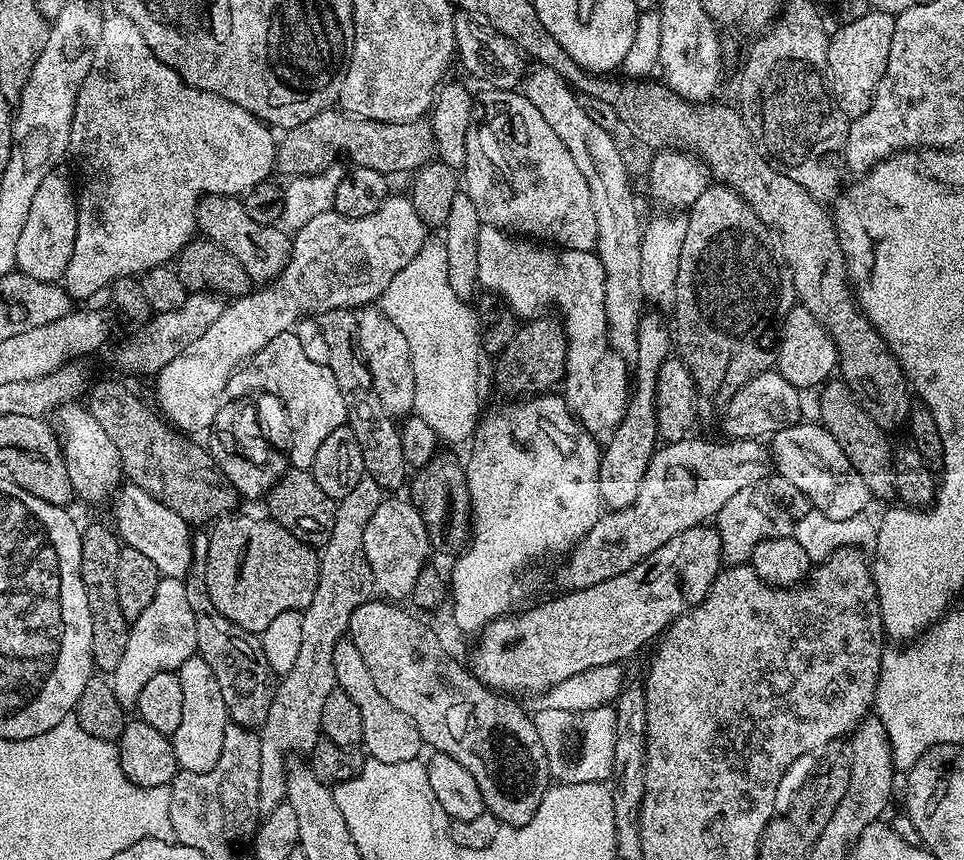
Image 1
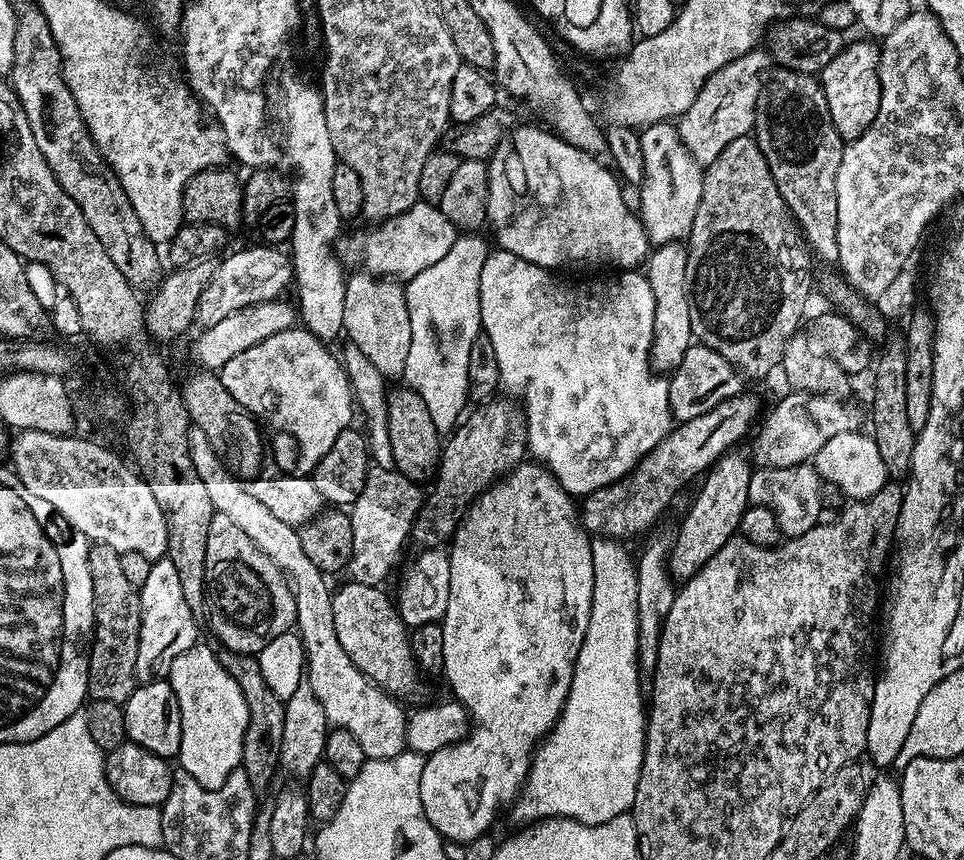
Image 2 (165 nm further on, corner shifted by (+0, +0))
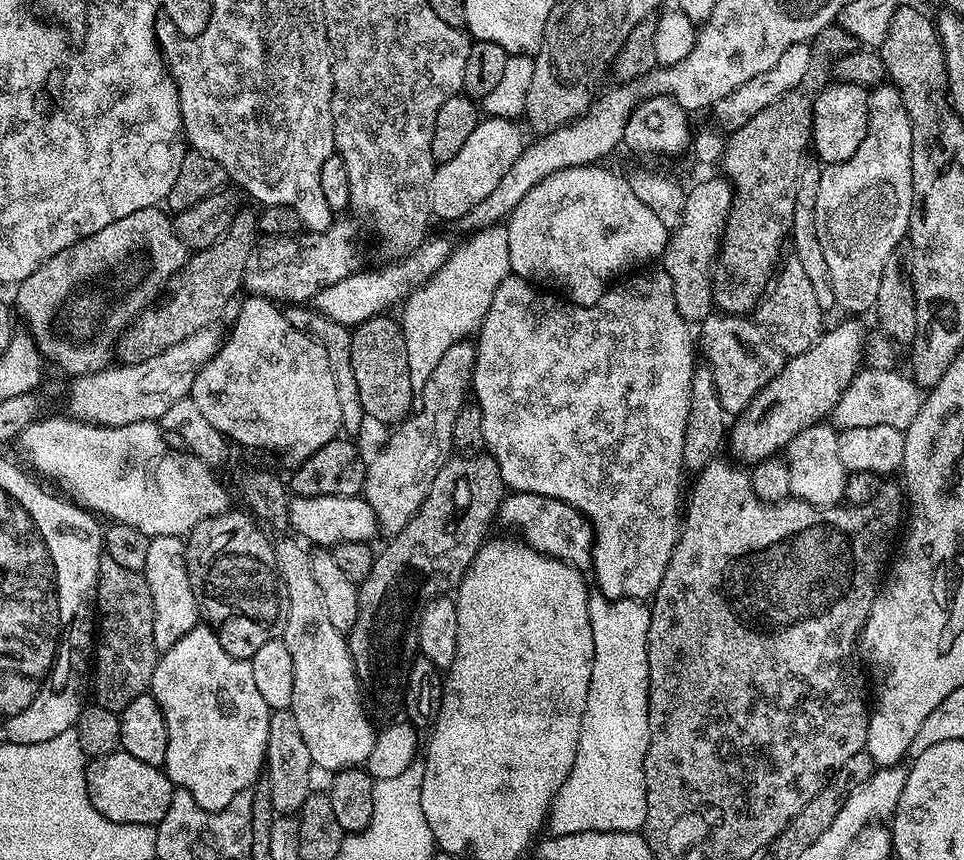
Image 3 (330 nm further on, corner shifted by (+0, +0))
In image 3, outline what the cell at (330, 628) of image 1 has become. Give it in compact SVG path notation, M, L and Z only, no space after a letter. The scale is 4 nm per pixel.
M459 340L442 356L430 378L418 390L418 407L395 429L388 445L373 460L367 461L364 469L363 497L374 510L376 522L385 537L397 536L418 514L438 470L453 451L452 435L458 410L469 399L472 387L472 371L476 365L476 345L468 340Z

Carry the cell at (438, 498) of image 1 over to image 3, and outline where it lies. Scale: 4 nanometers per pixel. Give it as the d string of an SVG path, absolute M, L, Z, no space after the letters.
M383 314L371 317L351 329L350 366L354 366L354 378L358 382L358 398L362 402L365 413L372 416L380 424L401 423L413 411L414 389L410 382L410 366L406 358L406 342L399 319L391 320L391 315Z

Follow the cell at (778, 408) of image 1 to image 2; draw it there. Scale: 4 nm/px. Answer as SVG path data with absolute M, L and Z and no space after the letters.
M744 390L734 398L726 398L726 402L718 402L714 410L706 410L706 414L698 414L698 418L690 418L673 427L666 438L662 438L662 442L640 460L633 472L583 497L578 519L584 531L593 537L609 536L618 541L635 532L647 533L647 528L667 510L668 503L679 494L680 488L686 487L696 475L697 479L707 472L748 431L753 431L752 423L759 412L759 398Z

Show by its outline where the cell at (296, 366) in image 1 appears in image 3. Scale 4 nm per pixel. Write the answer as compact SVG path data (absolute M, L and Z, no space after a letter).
M249 295L247 299L244 309L237 314L236 321L232 324L232 333L223 337L220 348L214 356L197 371L190 398L198 405L198 411L209 420L210 426L214 426L214 430L221 432L233 445L245 444L248 448L269 448L272 452L285 452L292 462L305 460L318 450L322 450L326 442L337 439L342 432L342 410L338 407L338 389L334 387L334 374L330 374L330 358L326 358L326 350L322 350L322 346L318 346L318 342L313 340L307 331L300 329L299 332L279 312L281 309L273 301L254 295Z

